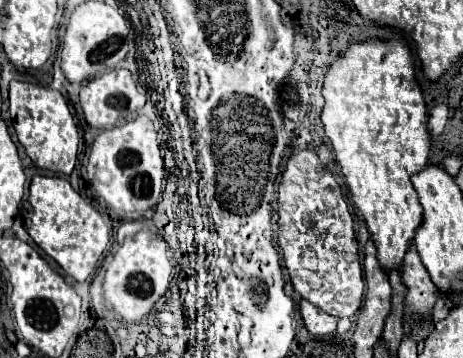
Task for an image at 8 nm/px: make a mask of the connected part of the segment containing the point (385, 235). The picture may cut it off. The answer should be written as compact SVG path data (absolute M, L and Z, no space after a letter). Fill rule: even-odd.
M393 34L389 40L383 38L365 38L351 42L337 60L329 66L323 82L323 126L329 136L335 160L341 166L343 176L347 178L349 192L359 206L367 230L377 246L377 258L385 270L399 268L403 256L409 248L409 242L415 236L415 230L421 224L421 206L411 184L411 176L427 166L431 150L431 134L427 128L427 106L423 100L421 86L415 78L415 62L409 42L401 34Z

